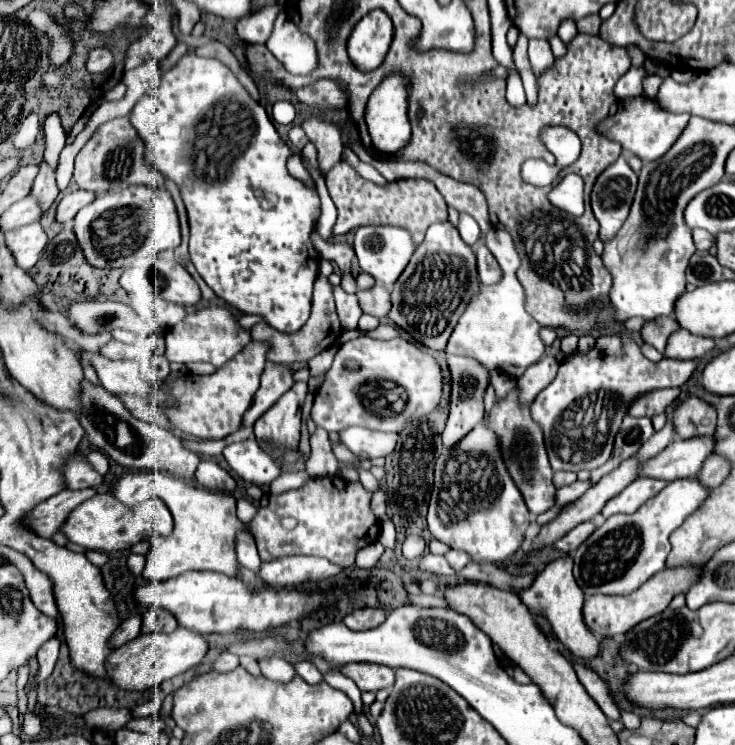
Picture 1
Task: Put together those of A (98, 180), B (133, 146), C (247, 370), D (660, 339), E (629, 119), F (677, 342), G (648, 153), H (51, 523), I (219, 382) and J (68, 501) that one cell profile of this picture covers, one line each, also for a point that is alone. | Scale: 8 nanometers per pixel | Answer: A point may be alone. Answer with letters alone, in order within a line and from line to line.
A B
C I
D
E G
F
H J

